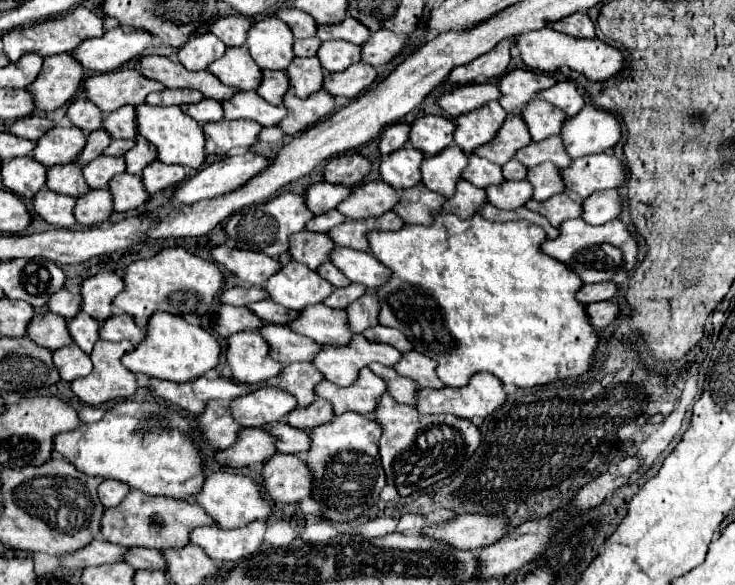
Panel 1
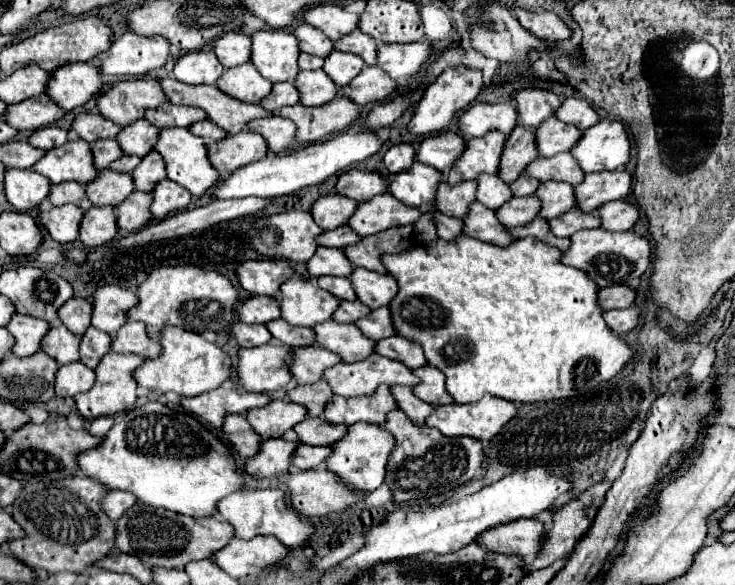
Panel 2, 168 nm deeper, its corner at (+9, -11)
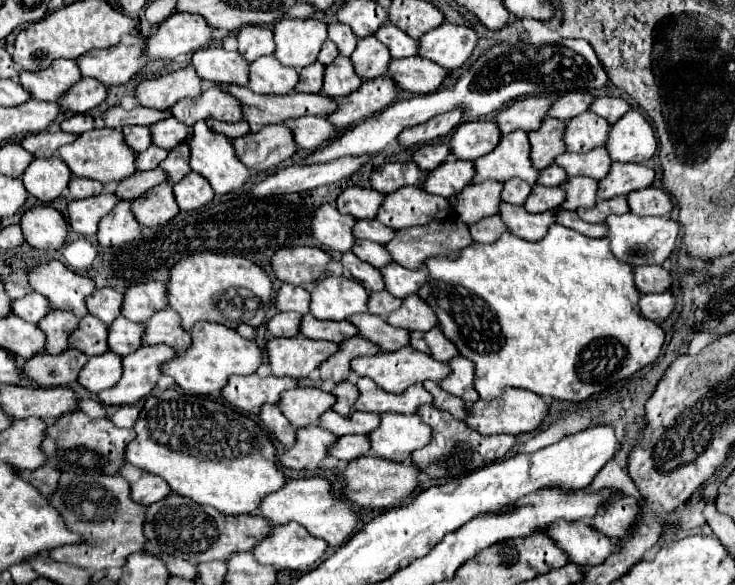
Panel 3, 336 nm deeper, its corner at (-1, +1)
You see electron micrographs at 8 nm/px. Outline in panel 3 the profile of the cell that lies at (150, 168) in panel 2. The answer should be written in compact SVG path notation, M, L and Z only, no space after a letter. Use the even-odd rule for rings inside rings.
M182 144L182 146L170 150L168 158L160 166L170 176L170 182L182 180L184 176L188 176L192 172L192 168L190 168L190 148L186 144Z

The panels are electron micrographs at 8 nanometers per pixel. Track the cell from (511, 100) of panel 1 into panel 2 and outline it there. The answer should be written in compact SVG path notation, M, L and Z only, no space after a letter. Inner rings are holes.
M522 88L512 98L518 112L518 126L534 130L542 120L554 114L554 108L560 106L560 100L550 90L542 88Z

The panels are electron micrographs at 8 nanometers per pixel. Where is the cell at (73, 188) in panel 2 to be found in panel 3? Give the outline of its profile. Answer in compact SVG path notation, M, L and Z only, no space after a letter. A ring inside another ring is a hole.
M72 178L70 186L68 186L70 198L72 200L82 200L82 198L90 198L102 192L102 184L98 184L96 180L82 180L82 178Z

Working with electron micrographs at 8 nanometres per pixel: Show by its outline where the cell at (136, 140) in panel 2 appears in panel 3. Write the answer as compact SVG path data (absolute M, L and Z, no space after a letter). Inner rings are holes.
M176 118L170 120L162 120L162 124L154 124L152 130L152 140L156 146L164 148L164 150L172 150L178 148L180 144L188 142L192 136L192 128L178 122Z

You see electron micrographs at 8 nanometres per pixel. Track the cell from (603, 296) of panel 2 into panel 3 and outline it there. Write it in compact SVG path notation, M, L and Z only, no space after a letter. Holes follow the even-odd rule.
M642 266L634 270L634 278L638 284L638 290L642 294L650 292L666 292L672 288L672 274L664 270L662 266Z

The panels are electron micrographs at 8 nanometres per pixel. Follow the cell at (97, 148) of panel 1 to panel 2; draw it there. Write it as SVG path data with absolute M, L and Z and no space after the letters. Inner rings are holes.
M96 140L92 142L92 156L94 156L96 170L100 170L100 168L108 168L110 162L122 156L122 152L116 140Z

